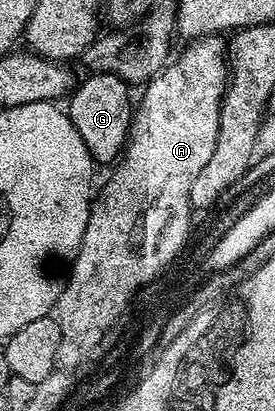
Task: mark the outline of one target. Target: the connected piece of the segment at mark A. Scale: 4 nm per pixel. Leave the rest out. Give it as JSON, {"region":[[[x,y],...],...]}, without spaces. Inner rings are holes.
{"region":[[[217,34],[191,40],[180,56],[177,54],[163,71],[148,80],[143,88],[144,96],[135,104],[124,154],[115,164],[113,179],[101,191],[99,188],[95,196],[82,245],[54,308],[54,318],[60,327],[56,362],[61,368],[84,367],[81,359],[91,354],[93,343],[96,343],[104,327],[112,322],[113,316],[124,306],[132,288],[152,276],[161,264],[167,263],[180,243],[183,243],[191,193],[196,190],[201,178],[199,175],[207,169],[208,162],[211,164],[216,157],[220,113],[230,78],[230,55],[225,40],[223,43],[221,39]]]}

